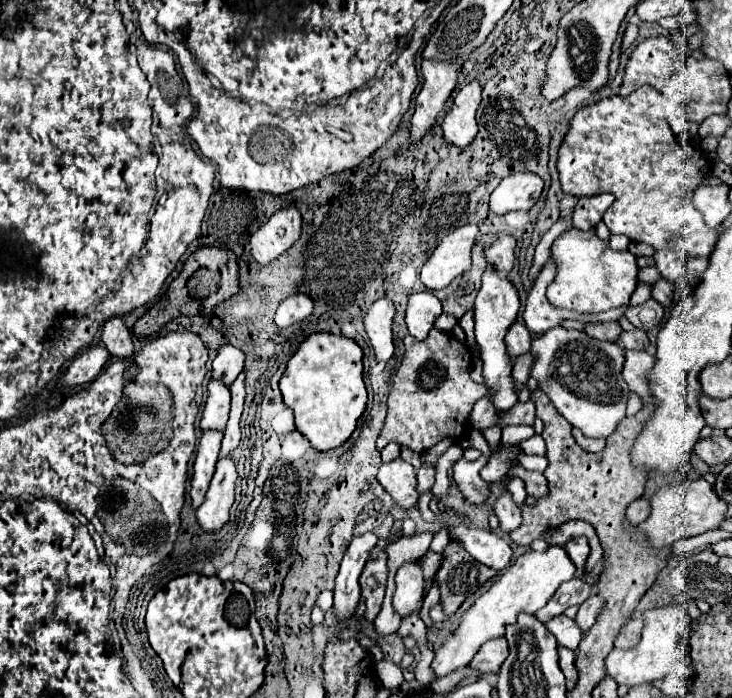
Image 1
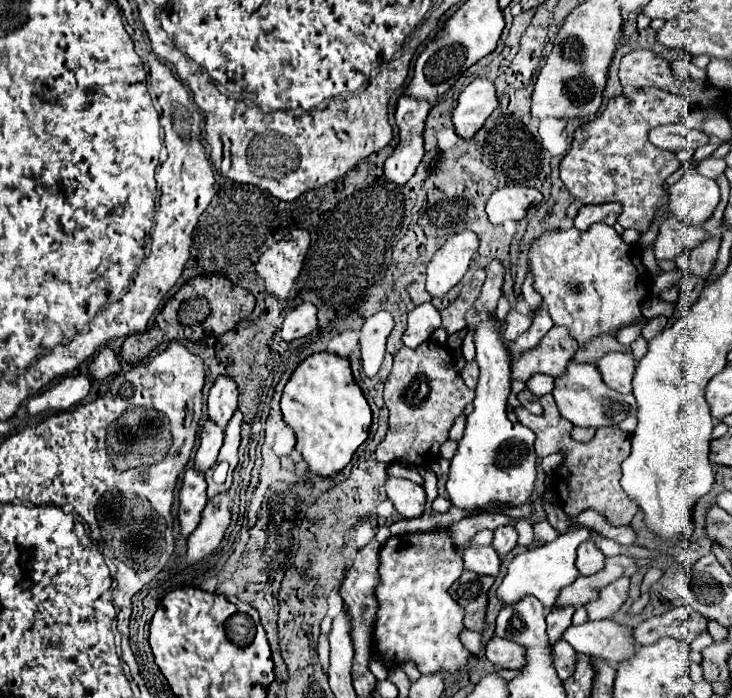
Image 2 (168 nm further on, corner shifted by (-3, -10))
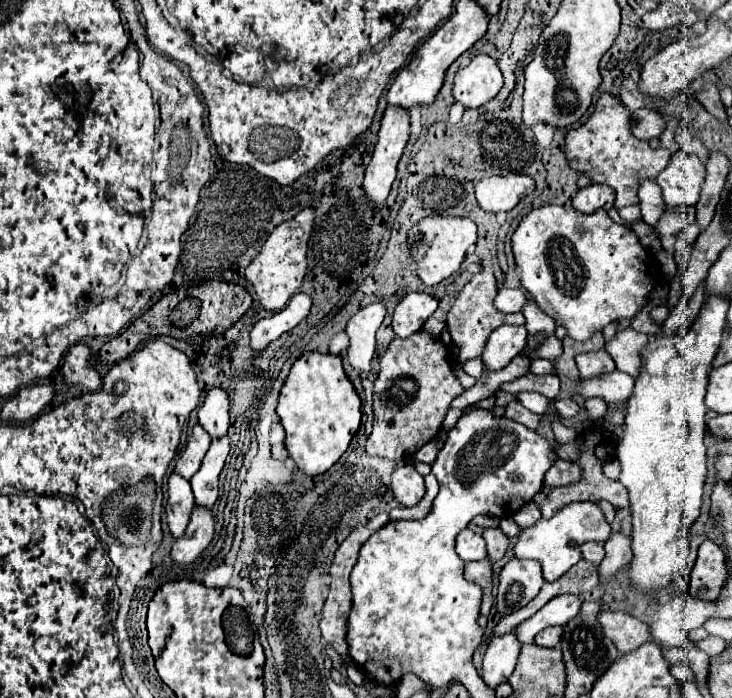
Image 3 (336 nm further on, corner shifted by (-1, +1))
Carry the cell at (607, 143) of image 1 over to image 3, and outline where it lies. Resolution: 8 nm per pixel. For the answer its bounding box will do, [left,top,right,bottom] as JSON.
[564,92,672,210]

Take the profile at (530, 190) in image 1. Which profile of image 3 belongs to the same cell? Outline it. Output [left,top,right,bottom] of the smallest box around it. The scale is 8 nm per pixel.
[476,174,534,212]

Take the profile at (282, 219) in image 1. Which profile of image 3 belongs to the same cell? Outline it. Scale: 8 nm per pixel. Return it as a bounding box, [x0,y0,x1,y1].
[246,208,314,310]

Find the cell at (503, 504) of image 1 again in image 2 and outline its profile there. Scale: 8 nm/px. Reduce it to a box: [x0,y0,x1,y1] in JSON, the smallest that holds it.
[492,527,518,557]

